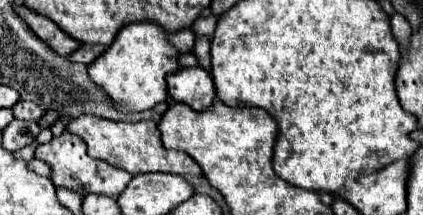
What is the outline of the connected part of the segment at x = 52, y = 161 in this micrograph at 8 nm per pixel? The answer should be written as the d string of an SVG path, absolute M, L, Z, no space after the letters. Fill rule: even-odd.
M63 131L59 137L53 137L49 143L45 145L37 145L35 149L37 159L45 161L51 167L51 181L53 185L65 187L65 189L77 189L77 191L85 191L79 195L87 195L87 193L99 193L99 195L109 195L109 197L117 197L127 183L131 181L131 175L125 173L123 169L115 169L113 165L105 163L105 161L97 161L91 159L85 151L85 143L81 137Z

